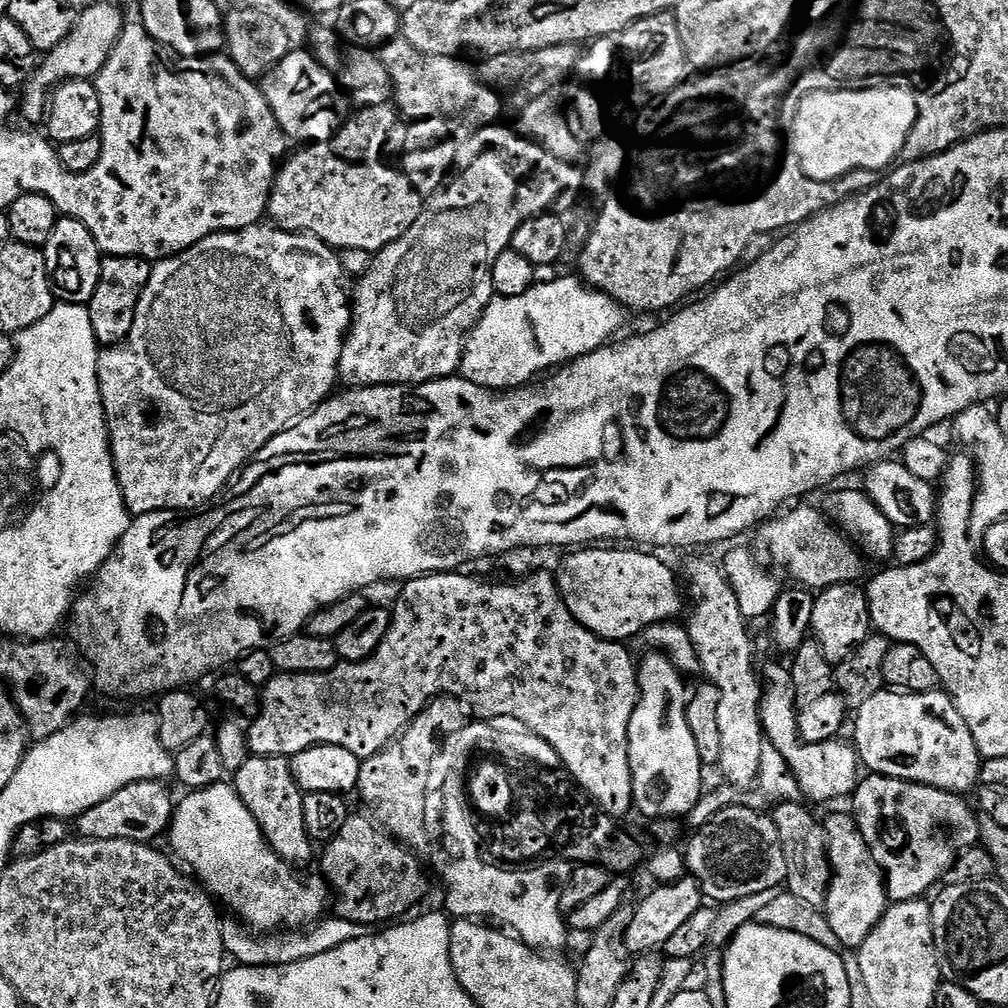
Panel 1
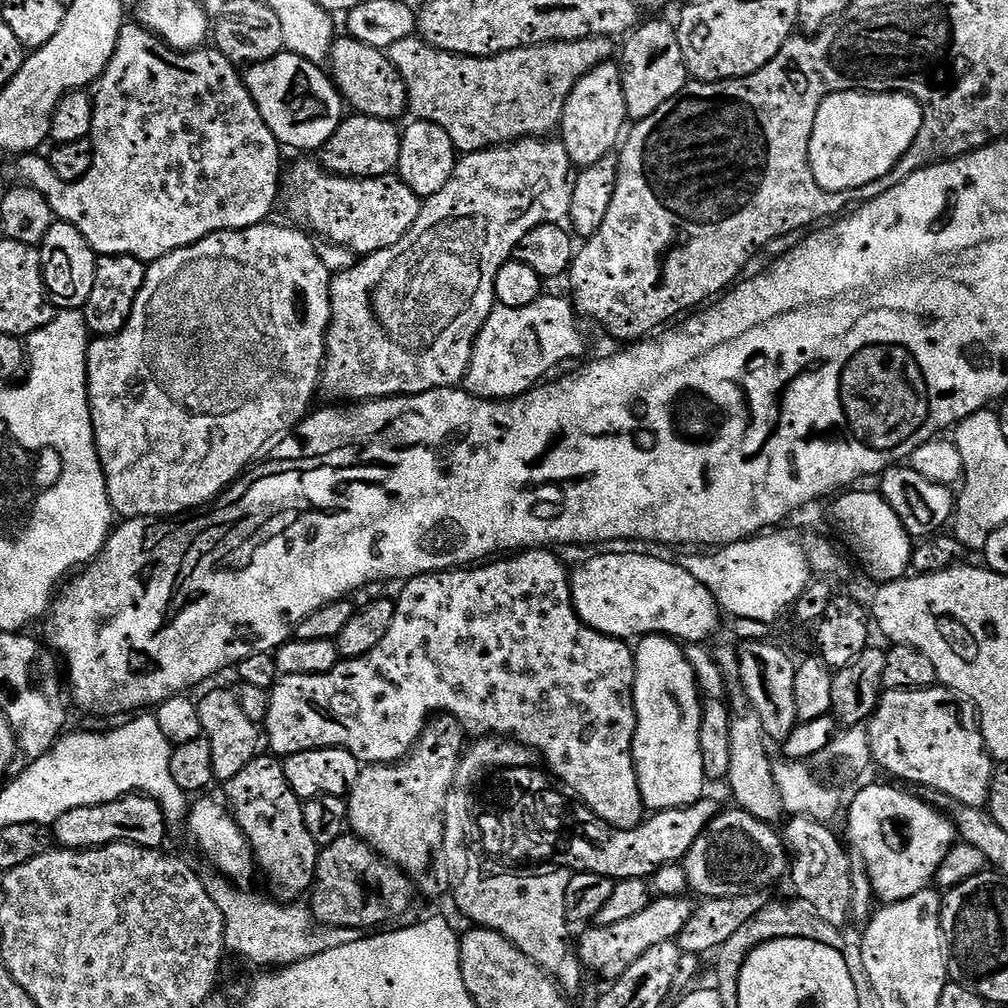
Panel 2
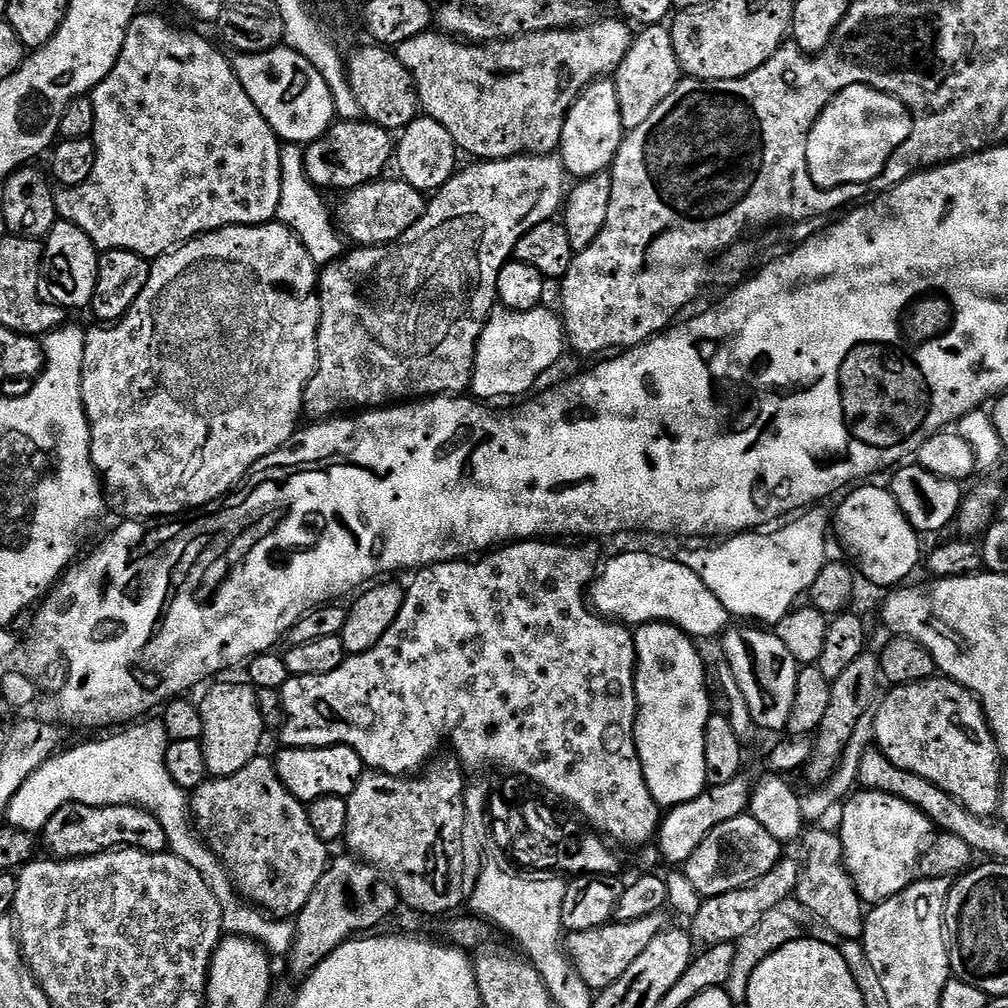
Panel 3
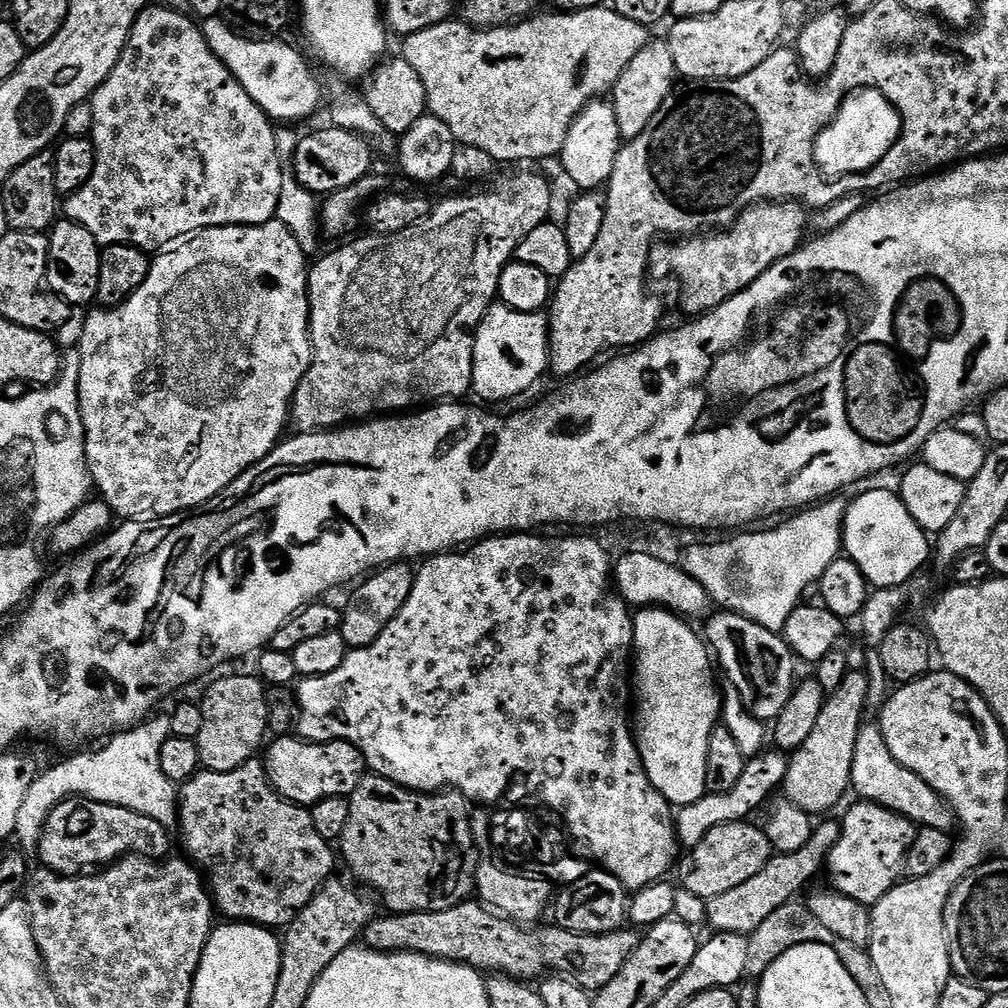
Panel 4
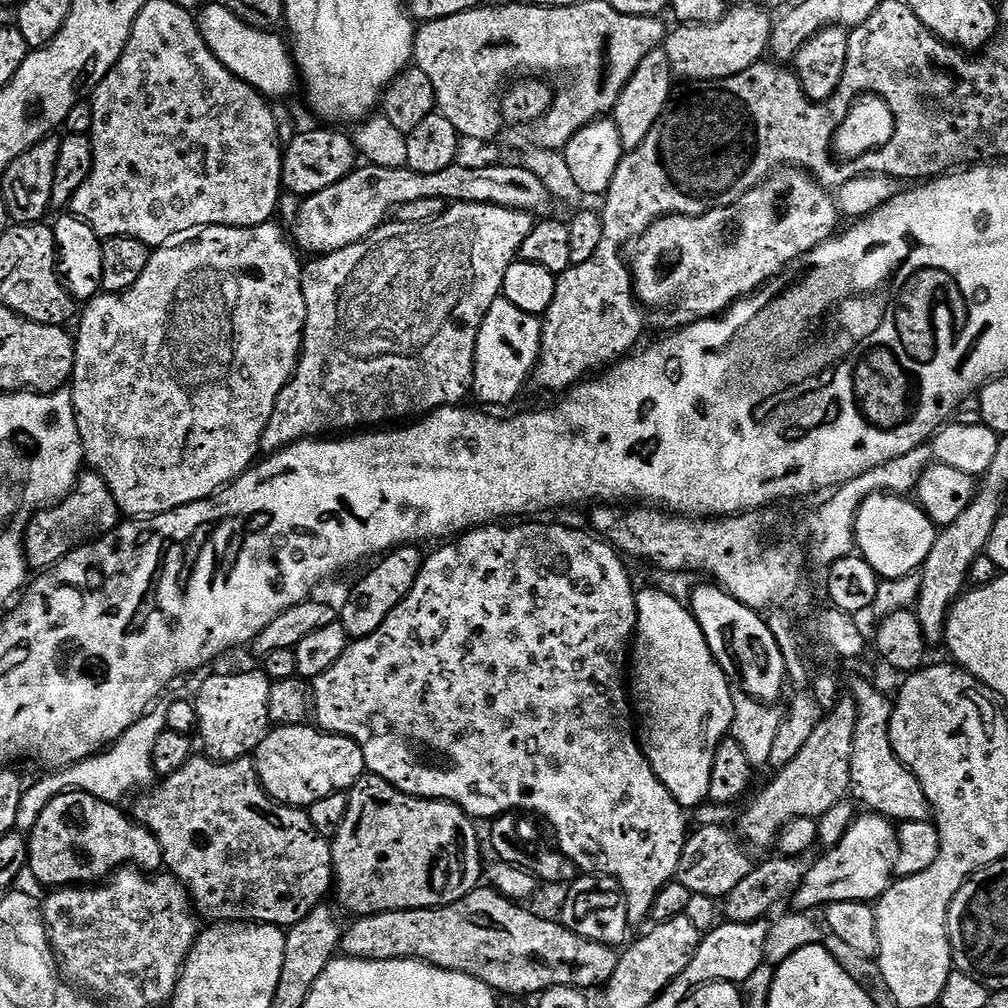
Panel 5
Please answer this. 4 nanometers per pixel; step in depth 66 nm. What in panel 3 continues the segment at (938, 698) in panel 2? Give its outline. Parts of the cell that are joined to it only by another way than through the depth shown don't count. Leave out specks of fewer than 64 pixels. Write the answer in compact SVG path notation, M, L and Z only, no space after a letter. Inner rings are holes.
M947 678L902 684L887 693L878 712L875 747L903 772L913 772L950 794L975 816L995 817L1002 757L979 700Z

